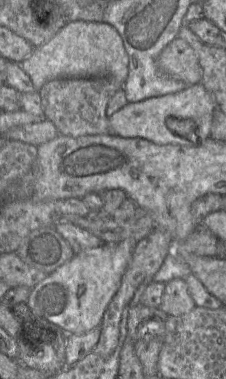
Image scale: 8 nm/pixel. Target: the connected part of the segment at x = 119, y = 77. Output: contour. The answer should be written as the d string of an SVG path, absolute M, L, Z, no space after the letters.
M71 21L45 44L34 48L20 63L30 76L36 91L48 81L60 78L111 77L124 84L128 76L129 56L118 31L105 22Z

